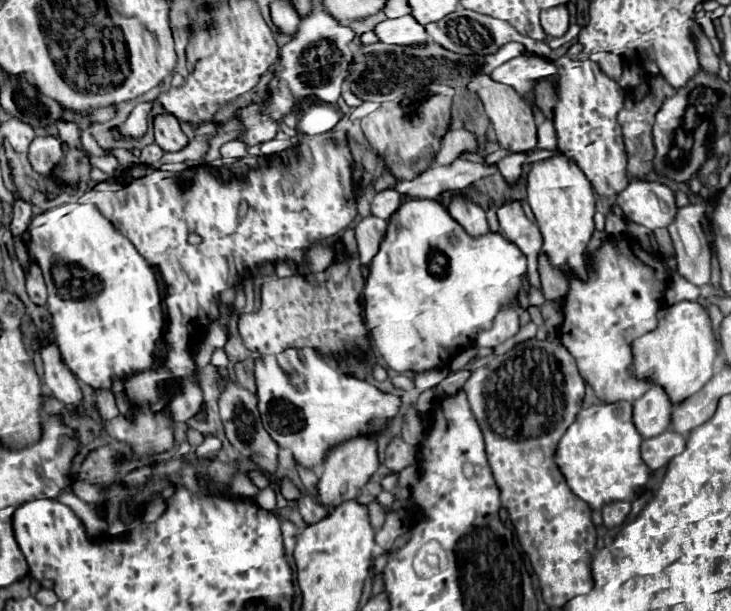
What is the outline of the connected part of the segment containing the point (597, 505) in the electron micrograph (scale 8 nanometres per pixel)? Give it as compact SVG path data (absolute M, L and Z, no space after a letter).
M603 402L583 408L557 444L555 464L565 476L571 492L593 510L601 510L609 502L631 500L649 478L649 468L639 452L643 438L633 428L631 410L631 402Z

